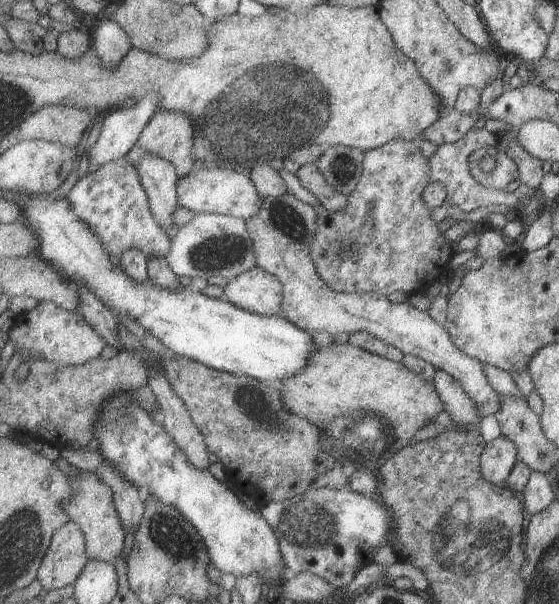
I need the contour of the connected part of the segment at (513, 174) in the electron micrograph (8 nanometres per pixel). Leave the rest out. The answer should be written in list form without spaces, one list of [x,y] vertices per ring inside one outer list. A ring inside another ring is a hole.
[[[483,146],[469,156],[469,172],[481,186],[505,191],[508,184],[520,178],[518,166],[513,162],[507,153],[495,146]],[[492,156],[497,162],[497,166],[491,172],[481,170],[481,158]]]

